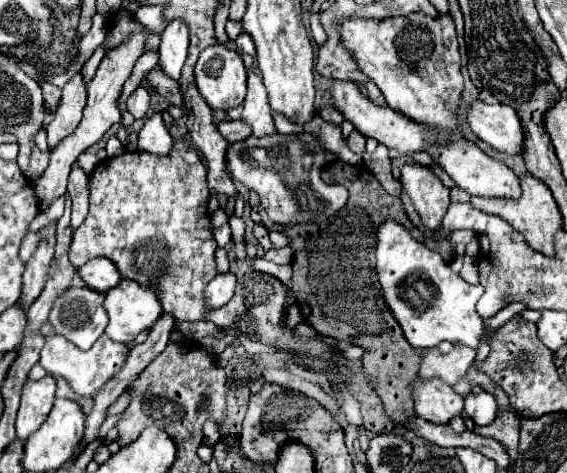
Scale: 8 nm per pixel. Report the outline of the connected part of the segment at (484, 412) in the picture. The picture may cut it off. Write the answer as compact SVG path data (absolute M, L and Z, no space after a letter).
M469 392L465 396L465 412L477 426L491 424L497 416L495 396L489 394L489 392L479 392L479 394Z

